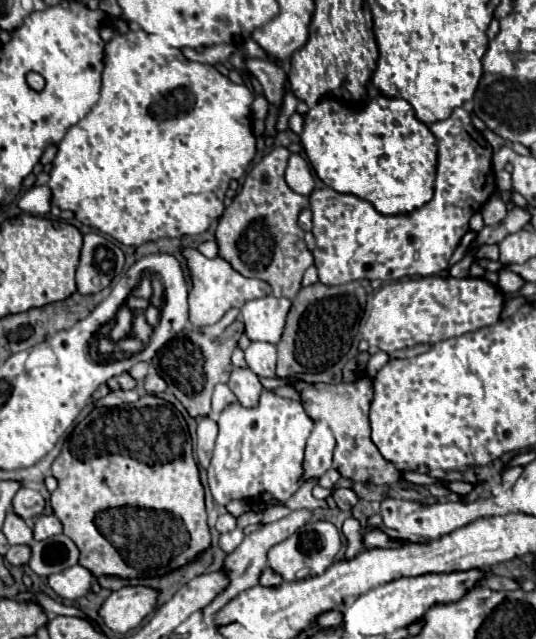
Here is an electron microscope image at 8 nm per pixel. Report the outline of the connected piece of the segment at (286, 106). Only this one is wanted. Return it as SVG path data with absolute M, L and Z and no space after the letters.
M289 91L285 95L285 101L283 101L283 107L279 107L279 121L277 121L277 129L287 129L287 119L297 111L297 97Z

